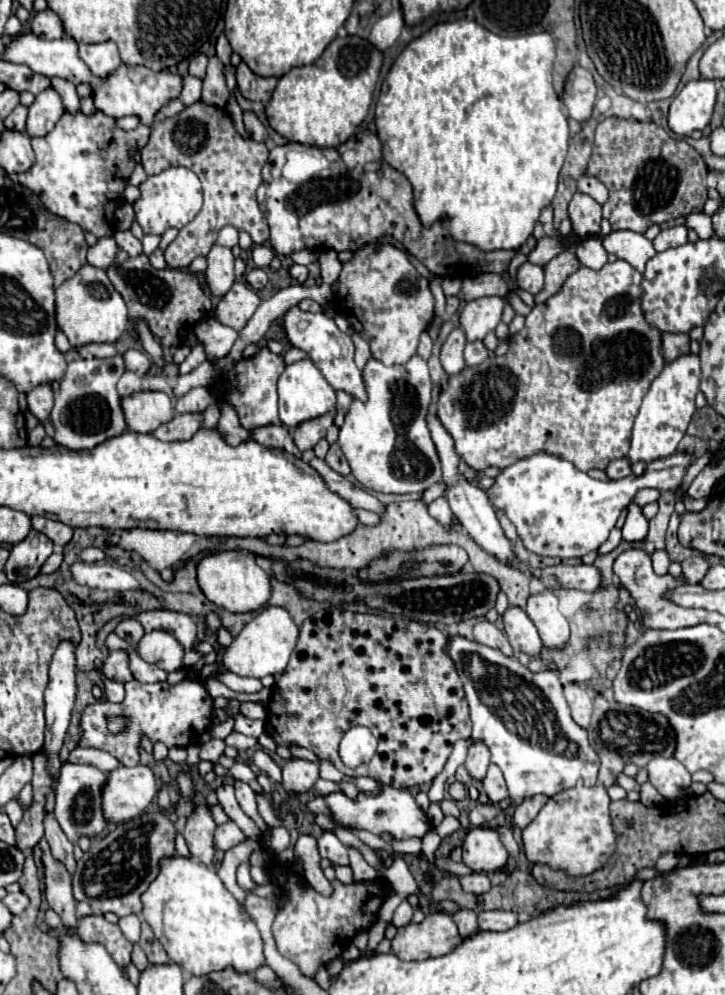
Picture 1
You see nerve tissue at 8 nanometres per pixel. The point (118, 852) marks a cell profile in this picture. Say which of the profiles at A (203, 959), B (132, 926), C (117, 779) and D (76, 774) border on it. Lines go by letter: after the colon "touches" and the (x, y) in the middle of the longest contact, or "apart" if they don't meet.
A: touches (152, 882)
B: touches (129, 914)
C: touches (130, 818)
D: touches (100, 834)

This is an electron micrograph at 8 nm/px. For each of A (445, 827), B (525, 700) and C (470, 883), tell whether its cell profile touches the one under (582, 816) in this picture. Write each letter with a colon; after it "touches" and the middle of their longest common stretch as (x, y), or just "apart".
A: apart
B: touches (573, 786)
C: apart

